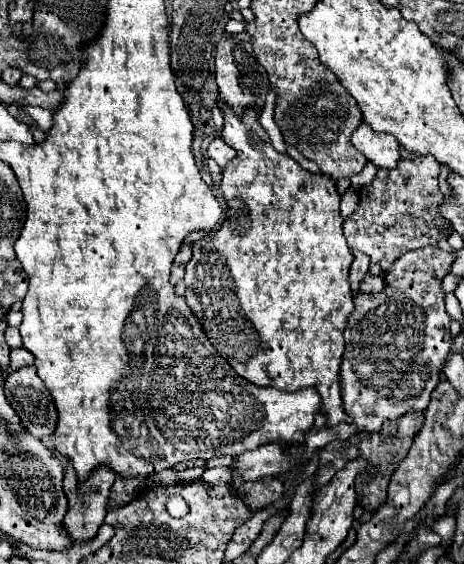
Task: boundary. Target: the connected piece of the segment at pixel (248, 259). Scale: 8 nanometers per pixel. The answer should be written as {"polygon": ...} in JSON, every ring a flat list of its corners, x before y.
{"polygon":[[222,100,216,106,224,116,220,136,236,150,236,158,222,172,222,194,228,212,226,222,210,238,192,244,192,258,184,274,186,304,202,322,202,330,214,348,240,376,256,386,274,386,286,392,316,386,322,396,322,412,328,416,328,426,350,422,342,410,338,372,344,352,342,332,354,310,348,282,348,268,354,254,342,232,344,218,338,210,340,194,336,180,326,174,312,174,288,154,276,152,260,124,258,110,234,114]]}

